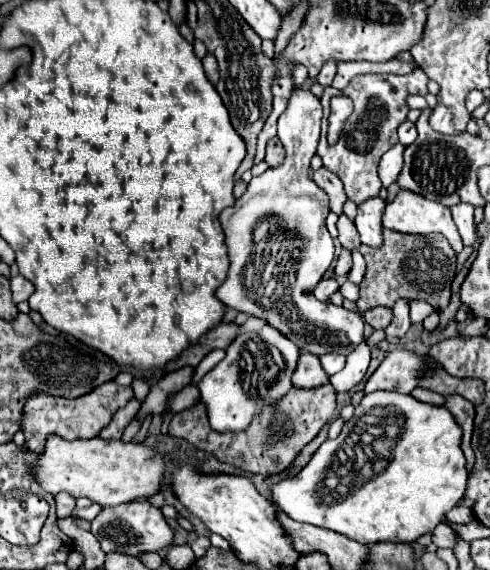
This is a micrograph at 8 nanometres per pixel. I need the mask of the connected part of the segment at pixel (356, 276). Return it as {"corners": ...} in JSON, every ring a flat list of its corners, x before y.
{"corners":[[353,252,353,268,351,268,351,272,347,274,347,278,349,278,351,282,359,284,359,282,363,280,363,276,365,276,365,260,363,260,361,252]]}

